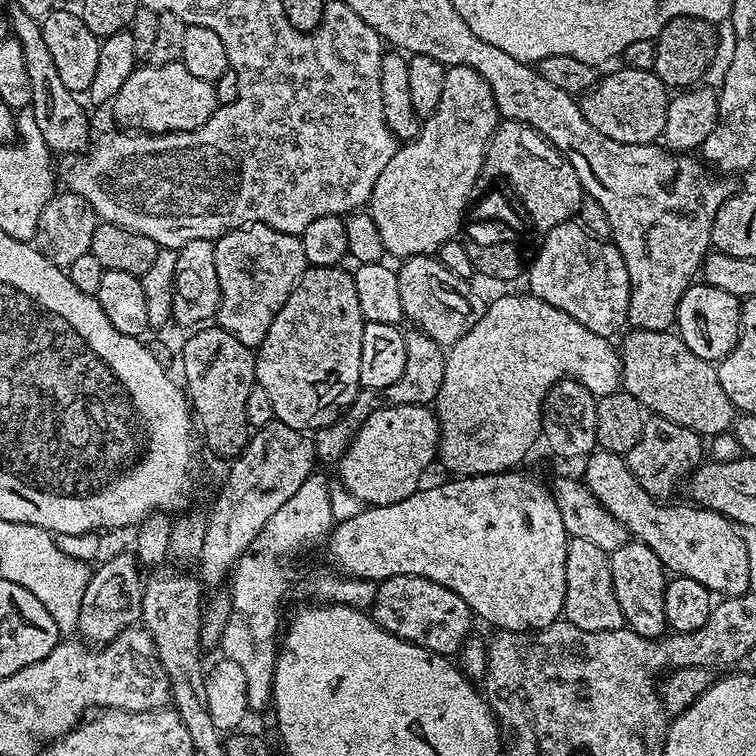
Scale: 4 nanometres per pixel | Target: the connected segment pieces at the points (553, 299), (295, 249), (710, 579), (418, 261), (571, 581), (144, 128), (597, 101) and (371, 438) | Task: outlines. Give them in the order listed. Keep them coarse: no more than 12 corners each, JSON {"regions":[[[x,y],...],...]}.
{"regions":[[[579,222],[543,233],[527,291],[599,336],[628,324],[630,274]],[[265,224],[215,241],[215,323],[255,349],[309,267]],[[621,453],[583,464],[590,494],[669,573],[748,591],[741,529],[658,502]],[[435,255],[397,267],[402,310],[441,346],[486,303]],[[586,538],[566,550],[563,619],[625,627],[609,553]],[[184,64],[137,66],[110,105],[119,127],[189,132],[216,85]],[[620,66],[579,97],[586,122],[623,144],[664,135],[669,89]],[[426,404],[364,419],[339,483],[377,508],[410,498],[437,459]]]}

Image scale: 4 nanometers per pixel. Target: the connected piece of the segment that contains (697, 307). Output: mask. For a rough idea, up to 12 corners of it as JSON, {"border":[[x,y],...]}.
{"border":[[693,282],[675,331],[719,362],[740,337],[741,297]]}

